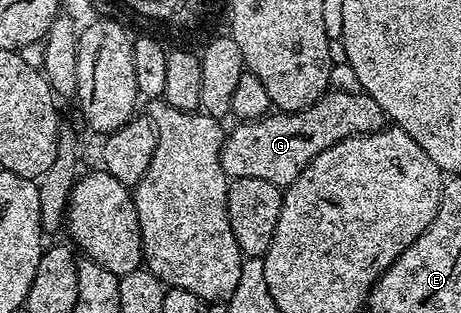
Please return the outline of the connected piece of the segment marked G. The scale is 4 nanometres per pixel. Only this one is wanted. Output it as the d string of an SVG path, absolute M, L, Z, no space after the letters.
M330 90L301 112L274 111L261 120L238 123L237 129L226 135L221 146L221 165L226 177L263 178L279 189L286 189L314 158L331 146L352 136L366 136L386 127L385 111L375 98L360 90L336 92Z

